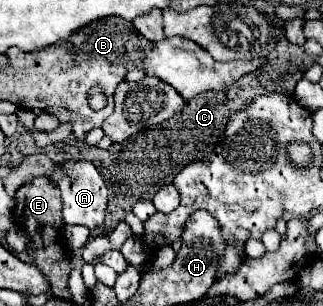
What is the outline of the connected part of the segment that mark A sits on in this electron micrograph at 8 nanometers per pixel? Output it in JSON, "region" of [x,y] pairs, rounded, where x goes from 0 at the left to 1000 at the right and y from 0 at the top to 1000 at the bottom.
{"region":[[[201,526],[183,533],[176,552],[146,572],[189,624],[189,696],[201,735],[263,735],[276,748],[294,748],[300,735],[319,729],[319,690],[331,670],[331,611],[325,592],[313,585],[307,559],[282,526]]]}

